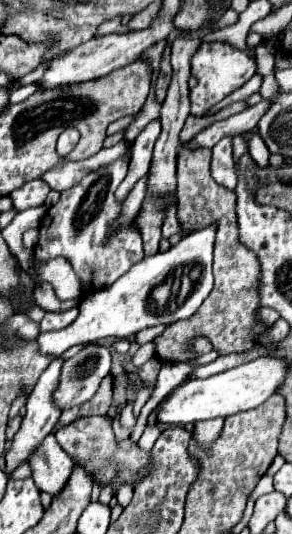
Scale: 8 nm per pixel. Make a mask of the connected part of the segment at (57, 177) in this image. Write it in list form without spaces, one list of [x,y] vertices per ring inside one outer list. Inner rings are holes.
[[[127,139],[119,141],[113,147],[103,147],[97,155],[83,159],[83,161],[63,161],[57,167],[49,169],[43,179],[49,183],[51,189],[55,191],[65,191],[75,187],[75,183],[81,183],[81,179],[85,175],[89,175],[91,171],[97,171],[99,167],[105,167],[107,163],[115,161],[115,159],[129,159],[129,149],[131,143]]]

